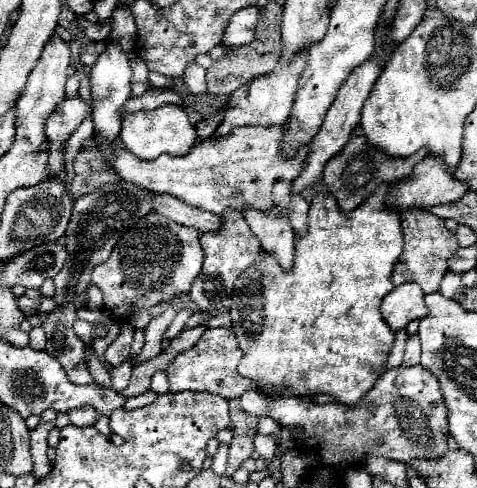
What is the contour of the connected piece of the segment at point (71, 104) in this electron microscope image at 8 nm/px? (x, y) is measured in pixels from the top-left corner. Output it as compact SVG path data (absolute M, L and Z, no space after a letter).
M76 94L76 96L66 96L46 118L44 130L48 140L52 142L48 158L48 168L52 170L52 176L56 176L64 168L64 160L60 154L62 144L80 126L80 122L92 114L92 110L94 110L94 100L84 100L80 94Z

